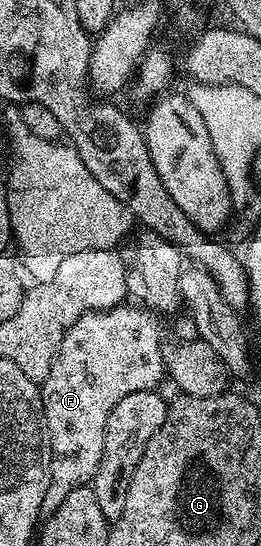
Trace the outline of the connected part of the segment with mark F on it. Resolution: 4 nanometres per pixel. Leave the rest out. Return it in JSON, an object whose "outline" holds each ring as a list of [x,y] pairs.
{"outline":[[[122,304],[110,310],[93,310],[75,320],[75,324],[71,324],[63,336],[63,344],[51,364],[51,372],[40,383],[53,453],[49,487],[41,505],[42,515],[53,514],[55,508],[63,504],[63,496],[75,492],[75,488],[92,483],[103,456],[103,436],[107,432],[107,416],[111,416],[111,408],[115,408],[123,396],[131,396],[131,392],[157,390],[161,377],[166,377],[166,351],[161,350],[161,322],[157,319],[160,317],[152,309],[129,305]]]}

